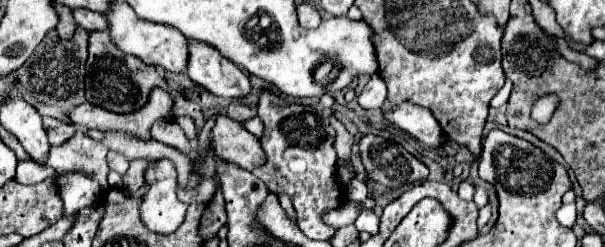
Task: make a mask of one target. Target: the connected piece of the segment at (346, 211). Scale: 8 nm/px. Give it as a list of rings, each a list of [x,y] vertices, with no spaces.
[[[348,201],[344,205],[340,205],[336,211],[330,211],[328,215],[324,215],[324,219],[328,219],[328,225],[332,227],[344,227],[344,225],[352,225],[356,221],[356,217],[362,211],[362,203],[354,203]]]

